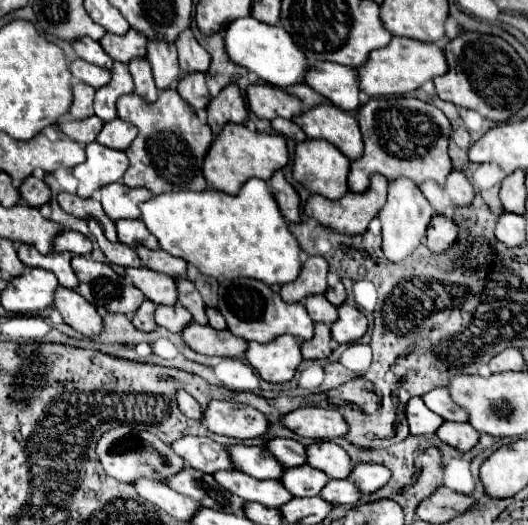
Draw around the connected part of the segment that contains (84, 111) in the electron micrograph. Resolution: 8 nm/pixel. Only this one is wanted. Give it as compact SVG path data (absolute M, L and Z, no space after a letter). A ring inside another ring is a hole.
M76 83L74 85L74 103L70 107L70 115L74 119L86 119L90 115L94 115L92 109L92 101L94 101L94 87L86 85L86 83Z

